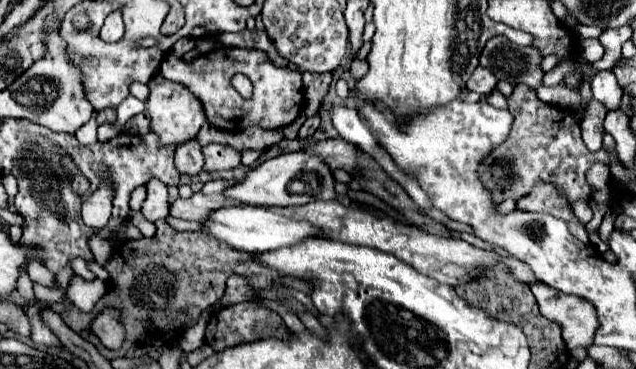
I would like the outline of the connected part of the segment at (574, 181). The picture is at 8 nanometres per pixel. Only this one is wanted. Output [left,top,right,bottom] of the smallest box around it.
[477,85,617,205]

